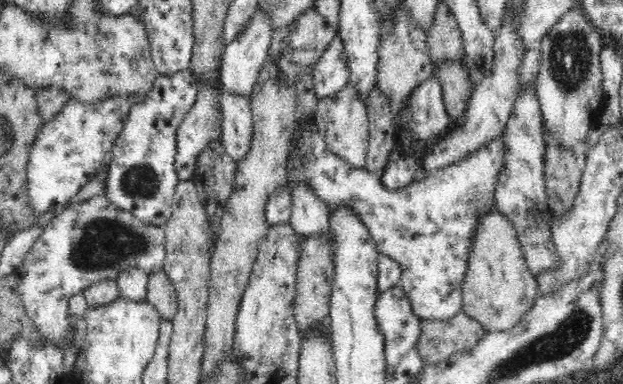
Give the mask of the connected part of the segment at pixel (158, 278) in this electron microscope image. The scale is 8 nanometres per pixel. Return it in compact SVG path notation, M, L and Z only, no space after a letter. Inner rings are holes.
M164 270L149 274L146 300L158 310L161 318L173 320L178 309L178 296Z

